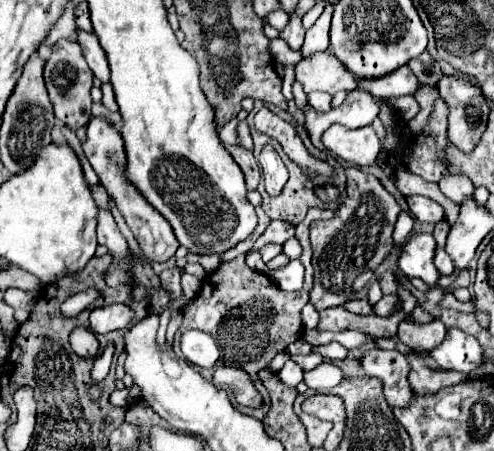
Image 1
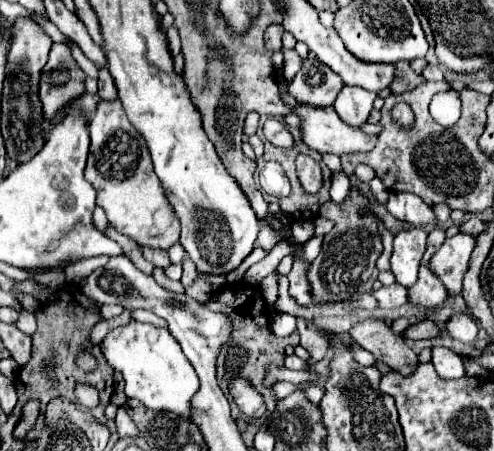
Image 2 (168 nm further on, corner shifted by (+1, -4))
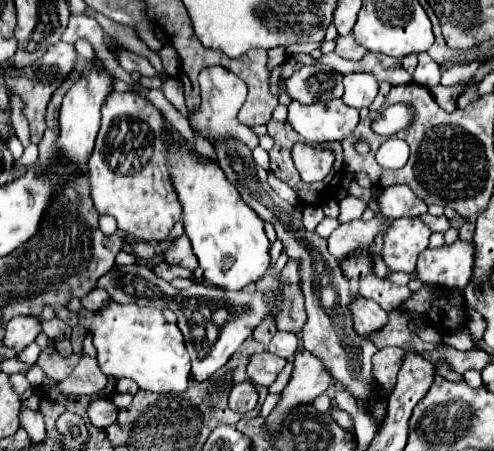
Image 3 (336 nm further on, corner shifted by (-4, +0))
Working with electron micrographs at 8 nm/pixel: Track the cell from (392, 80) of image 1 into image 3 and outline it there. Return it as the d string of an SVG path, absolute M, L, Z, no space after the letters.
M337 36L337 48L335 52L341 56L341 58L347 58L347 60L361 60L365 56L365 48L361 48L353 36Z

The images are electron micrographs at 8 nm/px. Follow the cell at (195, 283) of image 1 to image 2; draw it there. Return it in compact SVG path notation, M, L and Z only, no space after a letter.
M184 258L182 260L182 268L184 268L184 274L182 274L182 284L186 286L186 288L190 288L192 284L194 284L194 280L196 280L196 266L192 264L192 260L188 260L188 258Z

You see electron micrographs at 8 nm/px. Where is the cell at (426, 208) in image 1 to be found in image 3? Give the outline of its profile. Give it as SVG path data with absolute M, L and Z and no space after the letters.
M393 184L379 190L377 206L381 216L385 218L401 218L401 216L421 216L427 212L427 204L423 200L417 200L405 184Z

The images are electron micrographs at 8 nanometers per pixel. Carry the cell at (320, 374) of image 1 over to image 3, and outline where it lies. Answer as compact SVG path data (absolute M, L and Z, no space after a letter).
M271 352L253 354L249 358L249 362L247 362L247 376L255 384L271 386L283 366L285 366L285 360L279 358L279 356L275 356L275 354L271 354Z

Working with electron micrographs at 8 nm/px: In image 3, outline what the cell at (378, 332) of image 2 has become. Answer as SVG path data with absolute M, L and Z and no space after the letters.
M353 296L349 310L353 314L353 328L361 336L377 332L387 324L387 312L377 302L363 296Z

